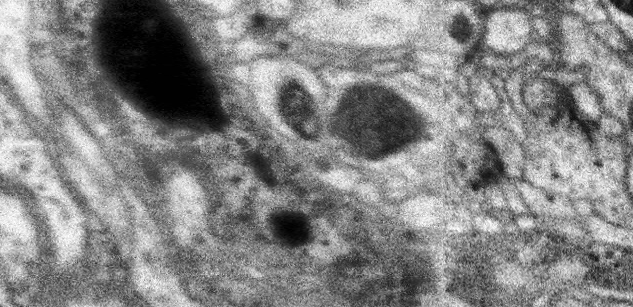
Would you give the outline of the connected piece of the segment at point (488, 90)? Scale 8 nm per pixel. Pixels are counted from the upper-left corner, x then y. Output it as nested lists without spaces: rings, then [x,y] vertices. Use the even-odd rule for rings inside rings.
[[[478,67],[468,68],[466,73],[466,82],[470,82],[472,78],[472,102],[476,104],[478,110],[482,112],[496,112],[502,104],[502,98],[500,97],[500,92],[496,90],[494,82],[490,80],[491,73],[484,71]],[[472,74],[472,76],[470,76]]]

